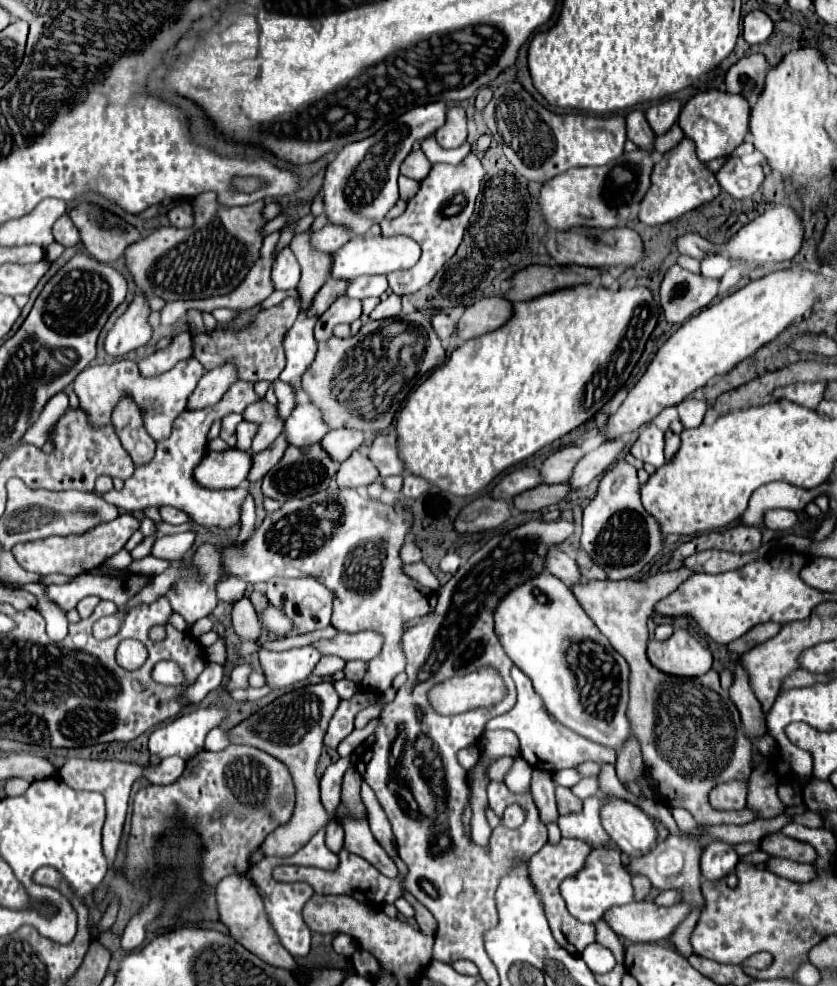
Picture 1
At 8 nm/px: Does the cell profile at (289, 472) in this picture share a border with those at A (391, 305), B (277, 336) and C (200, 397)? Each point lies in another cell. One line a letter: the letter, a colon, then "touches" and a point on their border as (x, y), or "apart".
A: apart
B: apart
C: apart

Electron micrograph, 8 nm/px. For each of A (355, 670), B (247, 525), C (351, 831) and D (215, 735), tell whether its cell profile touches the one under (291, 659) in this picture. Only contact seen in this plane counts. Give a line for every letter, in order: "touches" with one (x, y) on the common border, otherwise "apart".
A: apart
B: apart
C: apart
D: apart

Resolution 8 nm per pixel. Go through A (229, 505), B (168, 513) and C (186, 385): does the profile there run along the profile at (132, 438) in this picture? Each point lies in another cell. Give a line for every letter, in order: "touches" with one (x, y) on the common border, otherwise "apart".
A: touches (151, 458)
B: apart
C: touches (139, 413)

